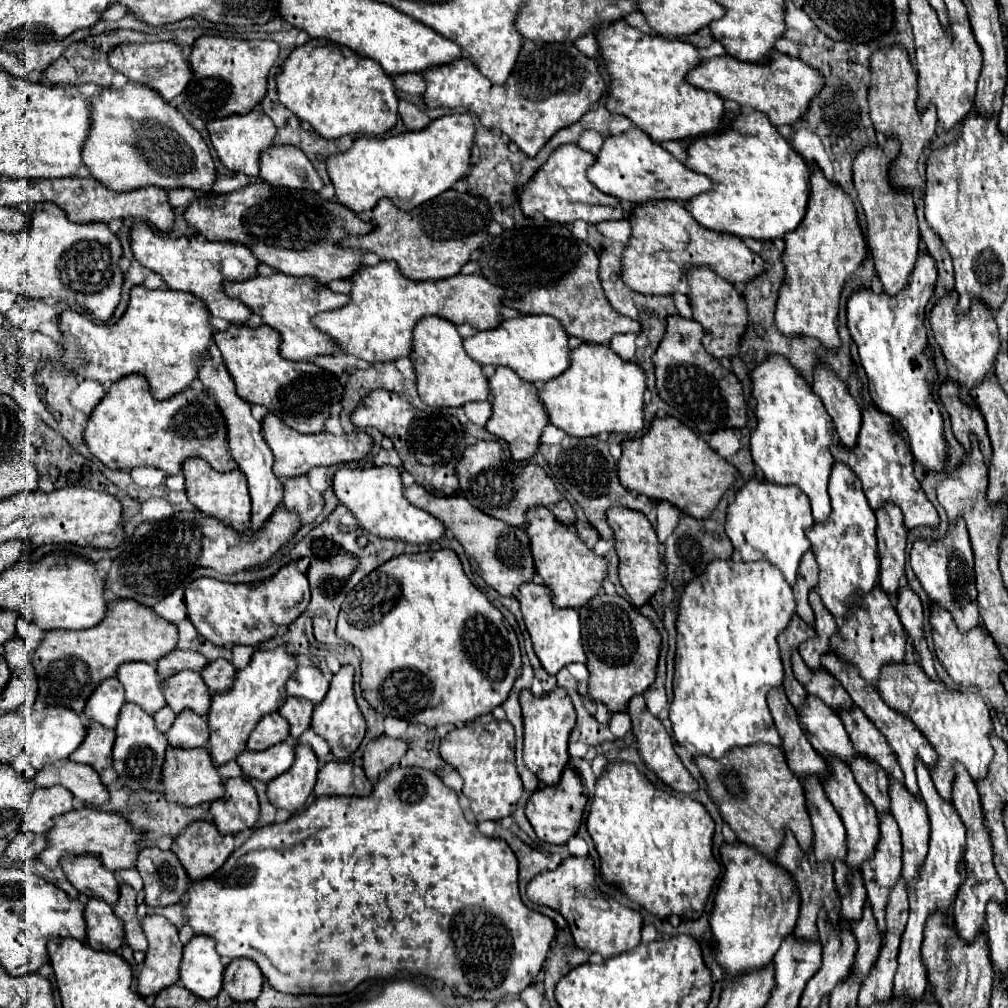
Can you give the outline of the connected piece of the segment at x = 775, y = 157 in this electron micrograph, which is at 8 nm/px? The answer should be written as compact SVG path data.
M744 112L732 120L730 128L696 138L688 146L686 154L688 158L684 166L698 174L706 174L712 180L710 192L692 196L692 200L686 202L688 214L704 228L726 232L738 238L776 240L776 238L784 238L786 232L792 232L802 222L810 194L808 188L810 168L806 160L778 134L778 130L770 124L768 116L764 116L762 112Z

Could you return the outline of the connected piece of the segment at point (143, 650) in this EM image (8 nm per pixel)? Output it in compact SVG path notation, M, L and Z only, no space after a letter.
M112 600L108 604L108 612L106 612L104 620L100 624L96 624L96 628L88 628L88 630L80 630L80 632L48 630L44 634L42 644L32 654L32 666L38 674L38 692L46 700L48 706L66 706L66 708L74 710L76 714L82 714L84 704L86 704L88 696L94 692L94 688L102 680L116 676L116 670L120 664L136 662L136 660L156 664L164 654L168 654L176 648L176 642L178 642L178 628L172 622L160 618L148 606L142 606L134 600Z

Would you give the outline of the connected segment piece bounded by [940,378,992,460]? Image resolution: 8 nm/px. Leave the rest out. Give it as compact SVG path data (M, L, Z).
M948 378L942 386L940 386L940 400L946 408L946 412L950 414L950 422L952 422L952 432L956 436L956 440L970 450L970 434L974 434L980 442L980 450L984 454L986 460L990 460L992 456L992 448L990 448L990 438L986 432L986 424L984 418L980 414L980 410L968 406L964 400L958 398L958 384Z

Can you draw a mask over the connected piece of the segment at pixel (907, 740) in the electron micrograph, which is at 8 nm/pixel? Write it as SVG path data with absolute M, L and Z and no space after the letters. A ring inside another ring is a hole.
M828 652L828 656L824 656L824 668L834 676L838 678L838 682L844 686L844 690L850 694L850 698L854 700L854 704L858 708L862 708L862 712L872 720L872 724L888 738L892 750L896 752L898 756L898 764L904 772L904 782L906 782L906 788L920 796L920 790L918 790L918 784L916 784L916 772L914 772L914 762L916 762L916 754L920 754L920 758L924 760L924 764L930 768L934 762L936 762L936 752L930 748L928 740L924 740L924 736L918 732L918 728L906 718L906 716L900 716L900 712L888 708L888 704L884 704L884 700L880 698L878 690L872 688L872 684L864 684L864 680L860 680L860 674L856 672L856 668L844 668L844 664L840 664L840 658L834 654L834 652Z

